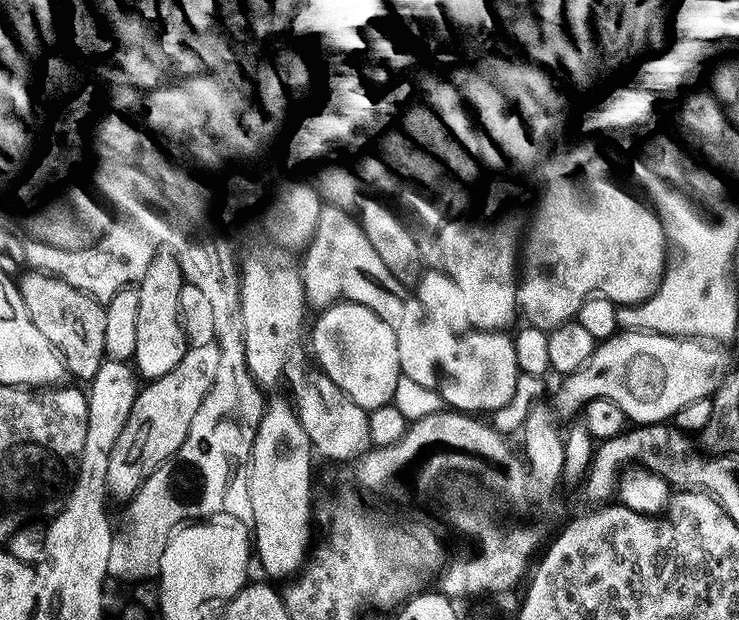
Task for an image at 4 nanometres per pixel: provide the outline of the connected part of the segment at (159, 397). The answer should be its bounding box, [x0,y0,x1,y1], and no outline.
[106,343,218,499]

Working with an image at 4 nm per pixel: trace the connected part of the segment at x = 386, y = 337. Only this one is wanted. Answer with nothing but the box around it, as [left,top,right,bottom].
[310,302,402,410]

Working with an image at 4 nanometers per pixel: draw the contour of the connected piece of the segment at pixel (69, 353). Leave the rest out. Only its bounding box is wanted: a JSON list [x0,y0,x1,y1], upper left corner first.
[19,270,106,381]

